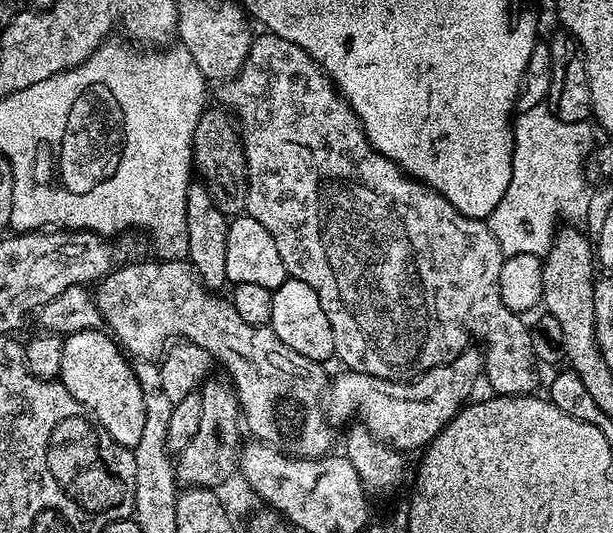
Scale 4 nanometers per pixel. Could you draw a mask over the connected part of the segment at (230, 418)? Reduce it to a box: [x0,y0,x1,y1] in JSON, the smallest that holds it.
[176,375,243,489]

